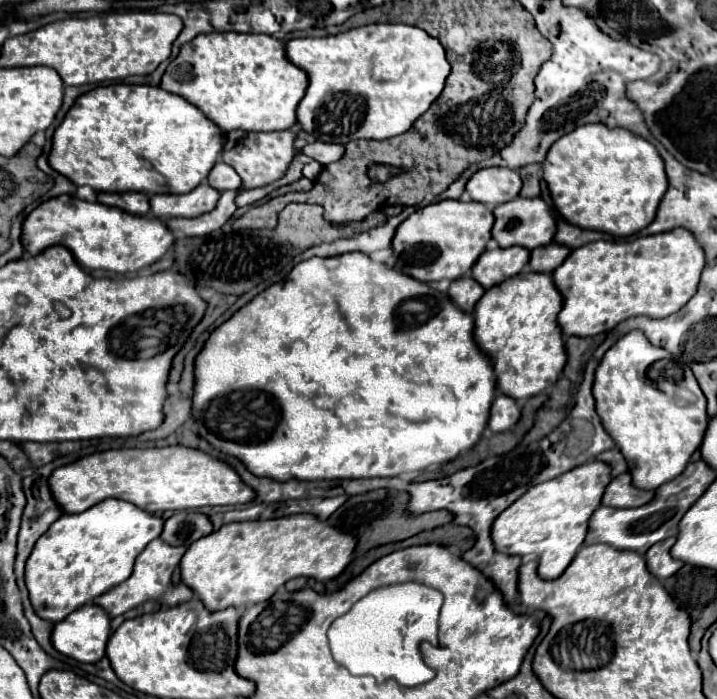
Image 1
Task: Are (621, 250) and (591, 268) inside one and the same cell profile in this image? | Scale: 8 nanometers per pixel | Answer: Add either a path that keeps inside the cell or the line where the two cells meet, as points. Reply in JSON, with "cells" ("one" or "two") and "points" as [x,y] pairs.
{"cells":"one","points":[[609,254],[602,267]]}

